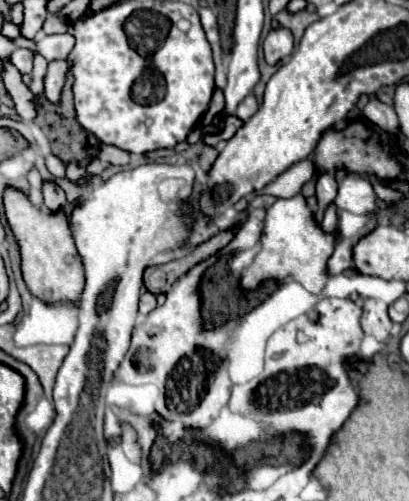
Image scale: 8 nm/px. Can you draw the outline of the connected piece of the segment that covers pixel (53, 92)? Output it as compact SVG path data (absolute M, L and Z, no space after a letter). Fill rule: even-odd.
M50 61L48 63L48 71L44 75L44 95L52 103L58 103L58 99L60 99L60 91L62 91L66 73L68 73L66 61Z

